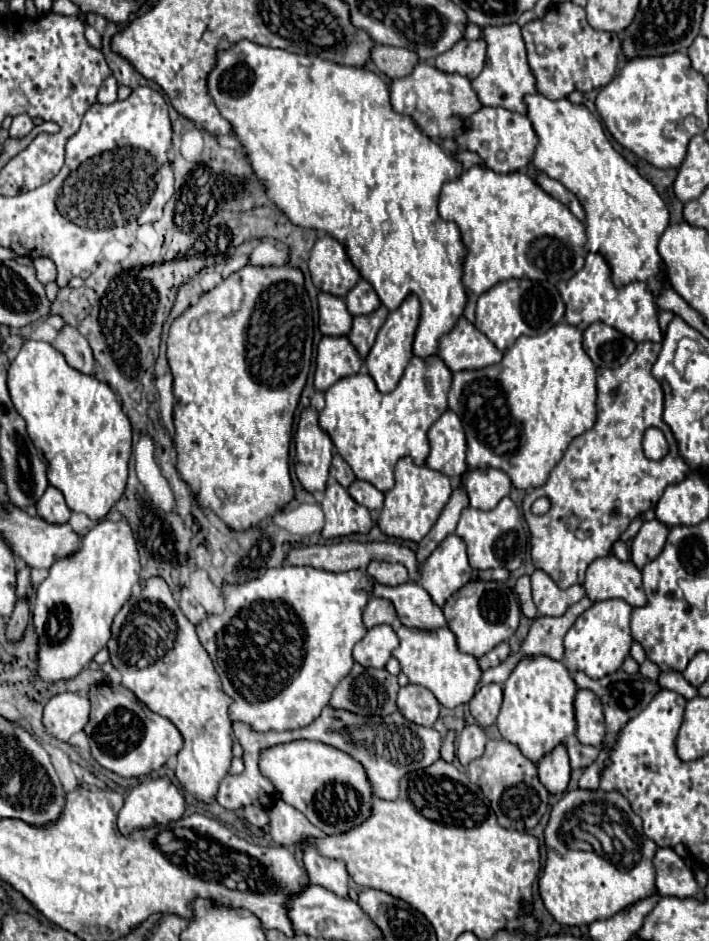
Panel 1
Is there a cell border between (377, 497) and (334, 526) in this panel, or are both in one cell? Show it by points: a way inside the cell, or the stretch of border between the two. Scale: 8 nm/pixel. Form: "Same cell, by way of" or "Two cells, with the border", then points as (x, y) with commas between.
Two cells, with the border (347, 489), (347, 492), (349, 492), (351, 498), (353, 498), (353, 500), (355, 500), (357, 504), (365, 506), (365, 508), (368, 508), (373, 513)

